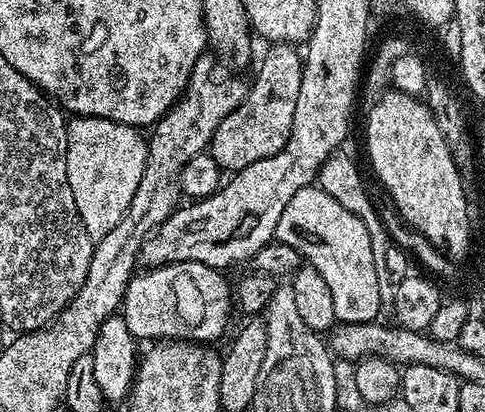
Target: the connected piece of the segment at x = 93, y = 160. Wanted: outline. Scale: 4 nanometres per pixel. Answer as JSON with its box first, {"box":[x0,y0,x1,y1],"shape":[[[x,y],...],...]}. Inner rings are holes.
{"box":[67,129,145,243],"shape":[[[69,129],[67,139],[67,183],[71,183],[71,195],[75,195],[75,207],[79,207],[79,219],[87,227],[87,235],[94,243],[103,239],[123,219],[123,211],[131,207],[131,198],[145,170],[144,140],[116,137],[105,129]]]}

